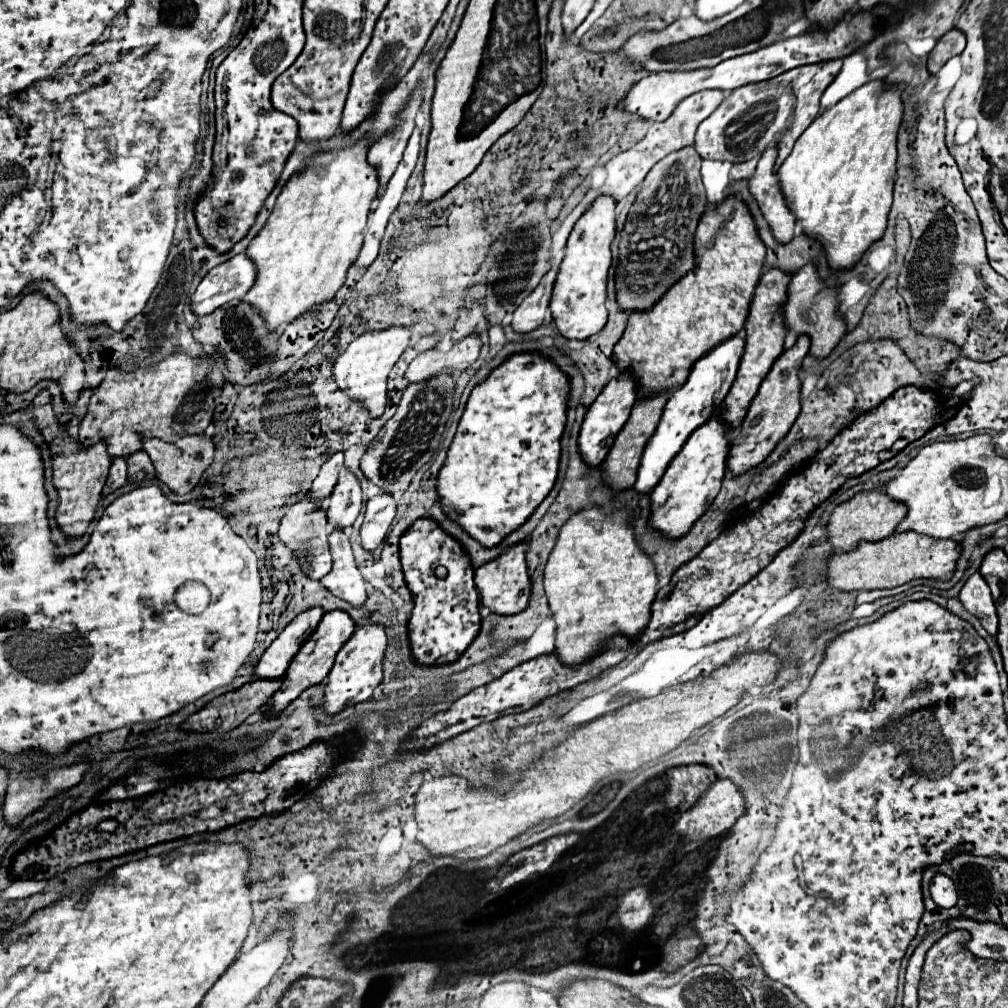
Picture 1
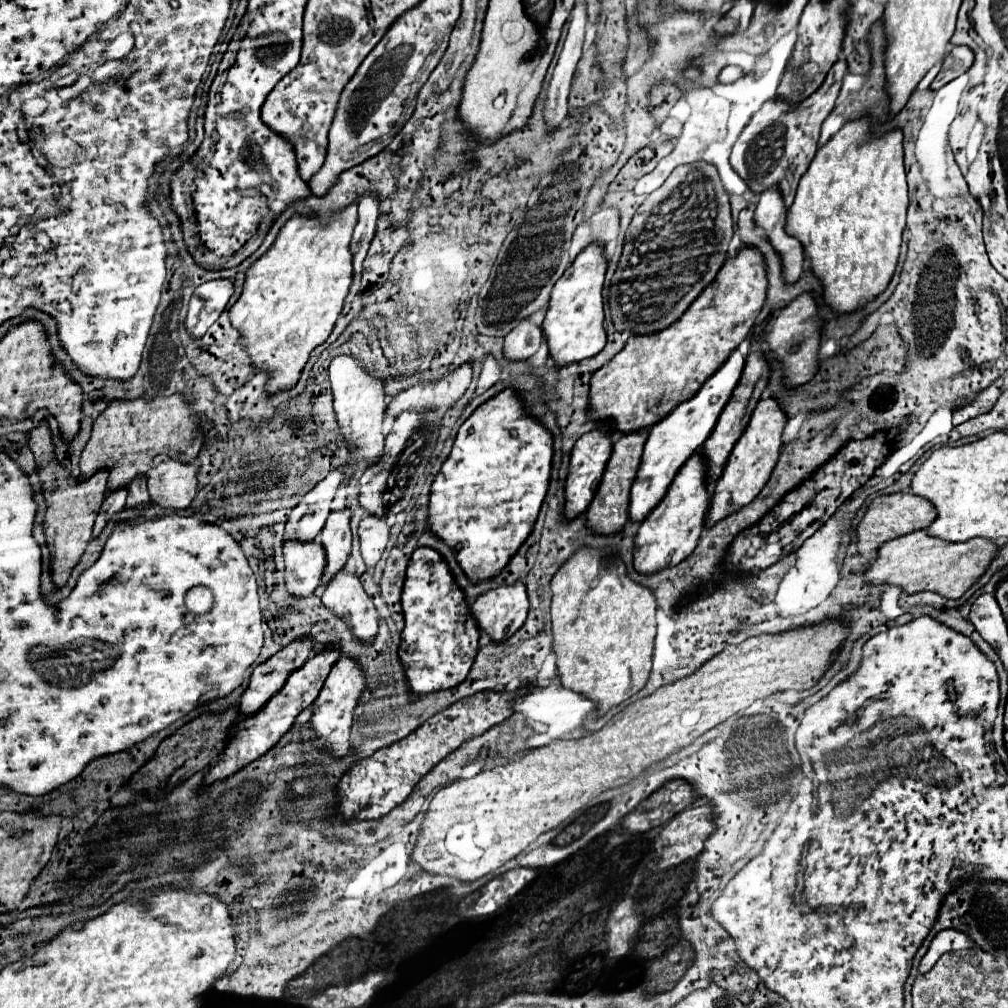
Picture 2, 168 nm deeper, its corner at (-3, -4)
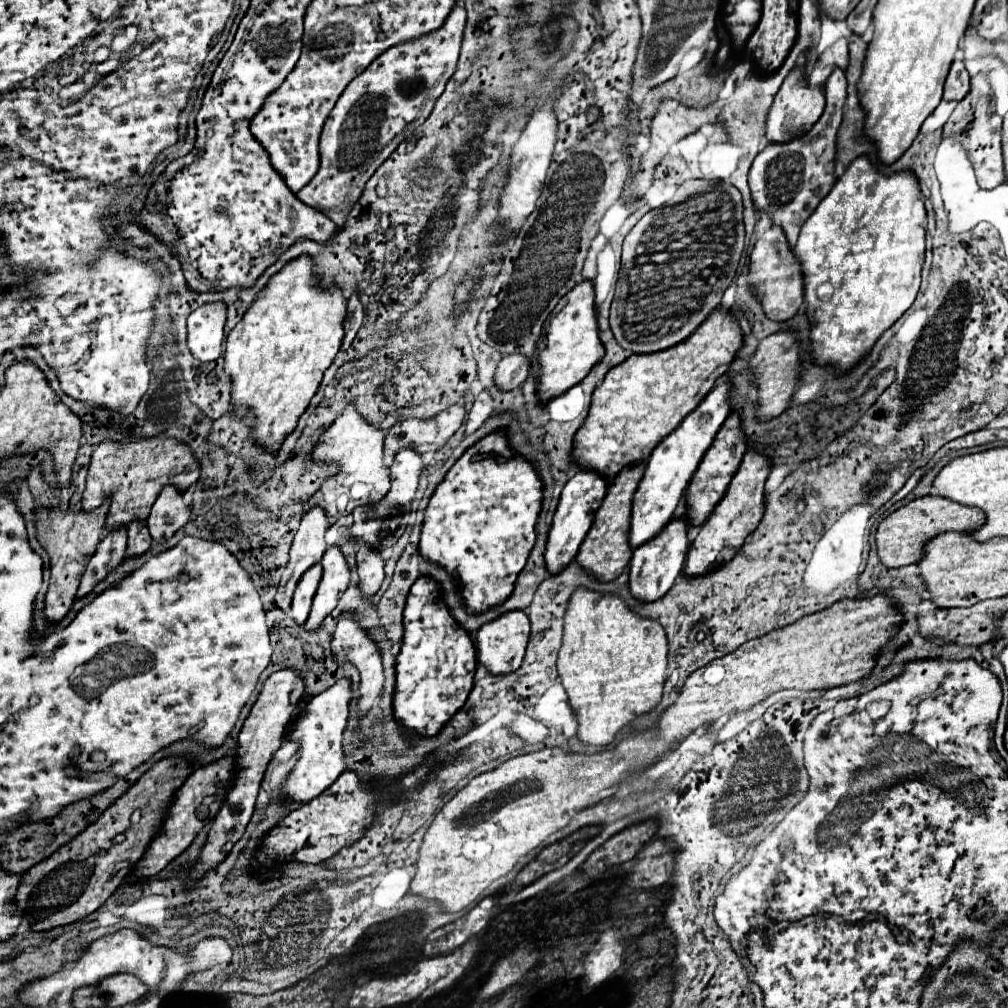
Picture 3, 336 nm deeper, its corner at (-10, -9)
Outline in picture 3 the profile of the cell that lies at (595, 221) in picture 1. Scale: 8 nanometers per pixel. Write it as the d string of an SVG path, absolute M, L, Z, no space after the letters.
M582 280L562 296L558 306L552 310L542 338L538 340L538 362L540 362L540 384L538 398L546 404L550 398L566 392L578 384L604 354L604 346L598 334L598 314L594 314L594 282Z

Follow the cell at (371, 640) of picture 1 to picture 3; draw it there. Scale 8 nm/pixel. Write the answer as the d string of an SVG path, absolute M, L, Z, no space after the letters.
M342 678L342 682L336 682L334 686L330 686L330 690L324 690L322 694L314 696L300 712L294 730L290 730L286 736L288 740L300 742L300 758L292 772L288 774L288 780L282 788L284 798L296 802L310 802L312 798L320 796L326 788L330 788L344 772L346 754L342 750L342 734L348 722L350 700L352 700L350 682Z

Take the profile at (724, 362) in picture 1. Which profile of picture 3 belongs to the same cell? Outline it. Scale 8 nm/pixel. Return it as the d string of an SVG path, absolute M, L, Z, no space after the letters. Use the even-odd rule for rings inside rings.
M724 378L702 402L700 406L690 412L682 424L670 432L650 454L650 460L646 462L646 472L638 484L638 490L634 494L634 502L632 502L632 526L630 526L630 544L632 548L638 548L640 544L648 542L650 538L654 538L674 516L678 502L684 494L684 490L688 488L702 456L706 454L706 450L710 448L710 444L714 442L714 436L718 434L720 426L724 424L728 412L730 412L730 392L732 392L732 382L728 378ZM702 414L710 414L710 418L706 422L700 420Z

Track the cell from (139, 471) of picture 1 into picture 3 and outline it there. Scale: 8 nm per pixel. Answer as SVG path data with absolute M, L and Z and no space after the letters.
M132 520L128 524L128 550L126 550L126 554L134 556L134 554L146 552L150 548L150 542L152 542L152 538L150 538L146 522Z

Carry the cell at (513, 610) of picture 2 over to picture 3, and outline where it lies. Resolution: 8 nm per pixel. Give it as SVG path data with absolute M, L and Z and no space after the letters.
M510 610L494 618L492 622L486 622L476 632L476 648L478 648L478 662L486 666L492 674L508 674L518 670L524 658L524 650L528 644L530 634L530 620L524 614L524 610Z

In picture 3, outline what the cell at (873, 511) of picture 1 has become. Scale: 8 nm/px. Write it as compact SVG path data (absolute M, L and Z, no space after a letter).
M938 496L916 498L908 504L904 504L902 508L898 508L896 512L892 512L890 516L886 516L880 522L880 526L876 530L878 558L888 568L914 564L922 556L922 546L930 538L934 538L936 534L942 534L942 532L948 532L948 530L974 530L982 522L984 522L982 510L974 510L974 508L968 508L968 506L958 506L956 502L950 502L950 500L938 498Z

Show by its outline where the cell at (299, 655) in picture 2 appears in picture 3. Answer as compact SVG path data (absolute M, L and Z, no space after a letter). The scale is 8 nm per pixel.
M294 670L274 672L264 682L262 692L240 730L240 738L238 738L240 742L238 742L238 752L236 752L236 760L238 760L236 778L234 778L234 784L224 800L224 806L220 808L218 816L212 822L212 828L208 832L208 842L200 854L198 864L192 870L194 878L200 878L206 870L220 864L226 858L226 854L232 850L234 842L238 842L242 838L246 824L250 822L250 816L254 812L254 802L256 802L258 786L264 776L266 764L270 762L272 754L278 750L278 746L284 738L286 726L288 726L286 722L290 722L292 716L296 714L296 704L300 698L302 698L302 678L298 678L298 674L294 674Z

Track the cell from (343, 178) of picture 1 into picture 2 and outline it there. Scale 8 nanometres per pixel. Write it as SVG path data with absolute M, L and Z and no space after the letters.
M357 203L339 211L329 221L329 225L323 225L317 217L293 217L279 231L279 237L273 243L273 247L249 267L243 293L237 299L237 303L229 309L229 319L241 335L241 343L251 359L251 367L269 375L269 381L265 385L267 395L293 389L301 377L305 363L311 357L311 351L325 343L331 335L353 279L353 255L349 251L349 241L355 225Z

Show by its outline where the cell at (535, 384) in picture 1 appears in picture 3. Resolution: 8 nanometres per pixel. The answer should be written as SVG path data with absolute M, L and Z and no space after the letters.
M504 428L494 430L472 444L434 490L426 508L418 548L424 558L438 562L450 572L450 576L458 582L462 598L470 612L484 612L490 606L502 604L512 594L516 576L524 568L528 554L536 542L536 520L542 510L542 496L544 484L534 464L524 456L514 454L508 442L508 432Z

